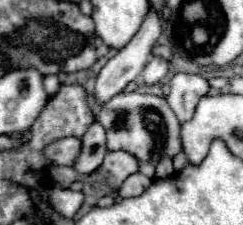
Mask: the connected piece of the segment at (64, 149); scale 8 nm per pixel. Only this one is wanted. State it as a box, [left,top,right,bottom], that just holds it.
[44,137,80,165]

